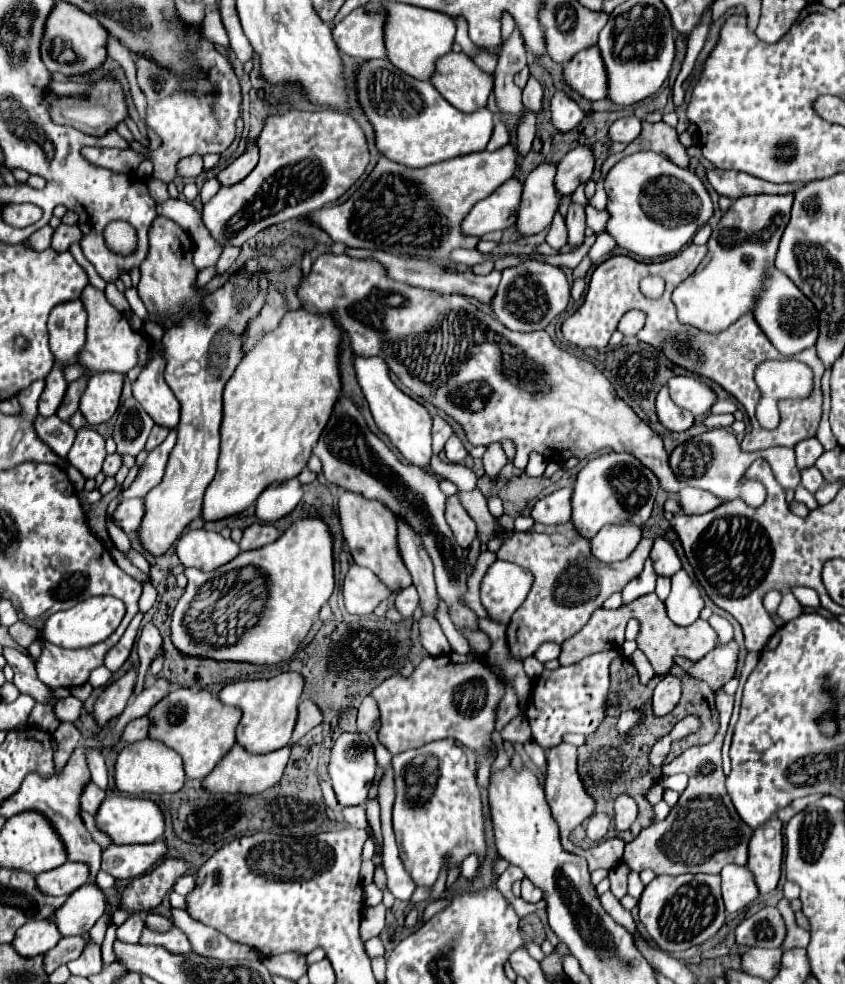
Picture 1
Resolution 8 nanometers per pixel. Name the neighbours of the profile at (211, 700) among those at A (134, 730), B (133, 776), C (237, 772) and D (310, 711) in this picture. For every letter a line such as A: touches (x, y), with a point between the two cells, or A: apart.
A: touches (149, 725)
B: touches (174, 751)
C: touches (220, 761)
D: apart

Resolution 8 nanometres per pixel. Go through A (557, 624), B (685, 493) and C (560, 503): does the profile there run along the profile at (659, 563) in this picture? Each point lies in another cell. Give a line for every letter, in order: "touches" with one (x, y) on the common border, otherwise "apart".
A: touches (652, 546)
B: apart
C: apart

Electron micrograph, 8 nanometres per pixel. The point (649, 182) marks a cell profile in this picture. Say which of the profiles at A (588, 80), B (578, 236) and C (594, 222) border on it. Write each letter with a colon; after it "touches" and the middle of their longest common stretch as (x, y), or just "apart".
A: apart
B: apart
C: touches (607, 218)

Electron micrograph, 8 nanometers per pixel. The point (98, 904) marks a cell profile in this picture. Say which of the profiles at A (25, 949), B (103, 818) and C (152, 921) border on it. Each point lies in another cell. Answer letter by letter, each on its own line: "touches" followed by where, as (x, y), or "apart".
A: touches (55, 925)
B: apart
C: apart

